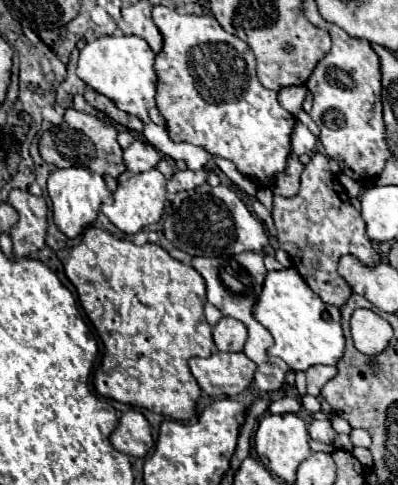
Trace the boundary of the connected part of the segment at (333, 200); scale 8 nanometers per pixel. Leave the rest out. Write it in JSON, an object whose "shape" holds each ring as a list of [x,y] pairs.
{"shape":[[[317,153],[301,175],[301,189],[295,197],[273,197],[271,217],[277,229],[277,249],[289,253],[293,267],[301,273],[307,285],[325,301],[341,307],[351,297],[349,283],[339,275],[339,257],[355,255],[365,267],[375,267],[381,261],[379,253],[373,249],[367,233],[365,221],[359,211],[351,205],[345,189],[337,177],[329,171],[327,157]]]}

